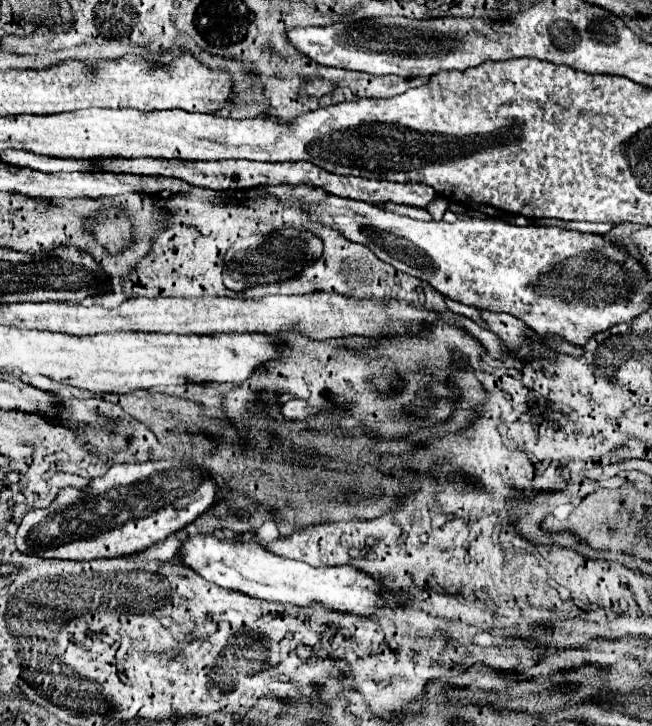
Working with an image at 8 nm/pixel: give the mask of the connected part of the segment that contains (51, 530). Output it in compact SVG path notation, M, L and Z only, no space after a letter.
M174 458L148 460L142 464L114 464L104 476L92 478L84 488L62 488L48 508L30 510L18 526L16 548L24 554L58 560L96 560L128 556L186 528L208 508L212 508L218 496L226 496L226 488L224 484L218 484L208 466Z

